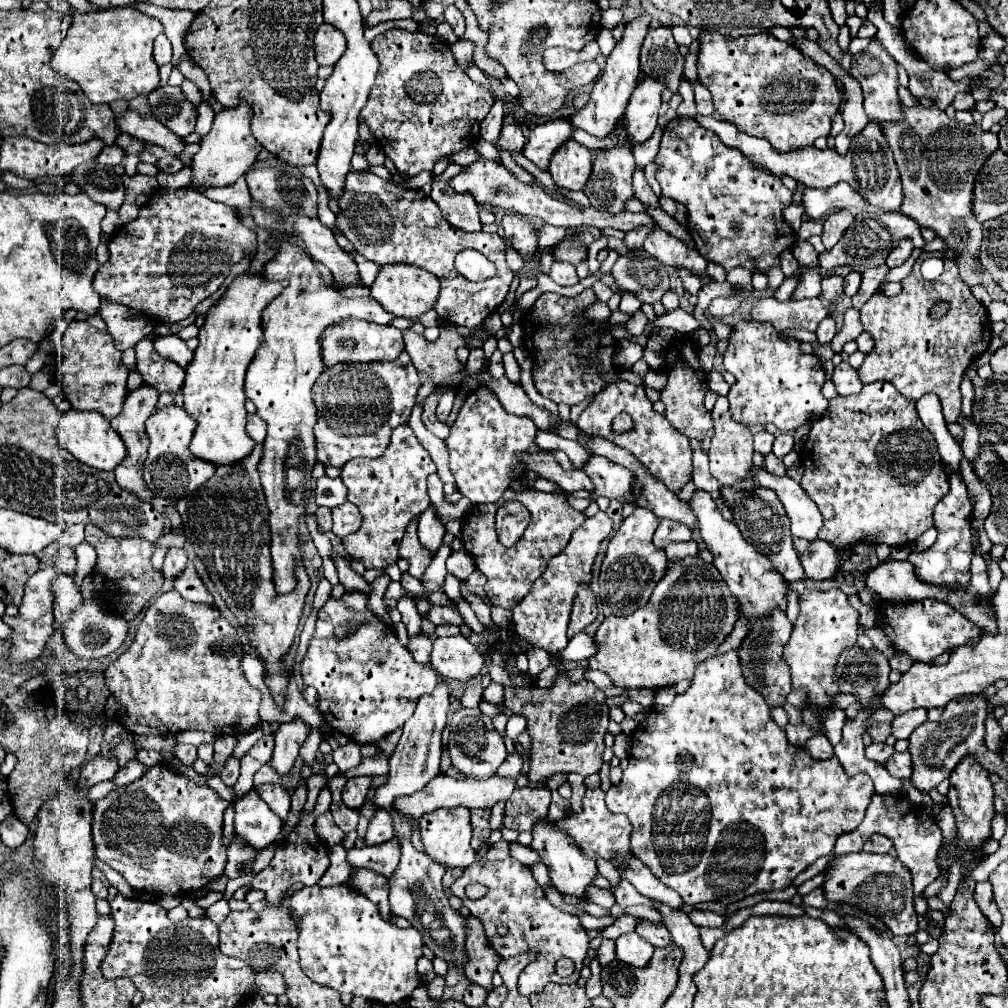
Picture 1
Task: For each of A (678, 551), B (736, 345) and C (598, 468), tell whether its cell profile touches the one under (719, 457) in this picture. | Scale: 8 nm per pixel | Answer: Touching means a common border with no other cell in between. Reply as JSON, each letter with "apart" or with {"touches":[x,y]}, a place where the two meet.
{"A":"apart","B":{"touches":[732,416]},"C":"apart"}

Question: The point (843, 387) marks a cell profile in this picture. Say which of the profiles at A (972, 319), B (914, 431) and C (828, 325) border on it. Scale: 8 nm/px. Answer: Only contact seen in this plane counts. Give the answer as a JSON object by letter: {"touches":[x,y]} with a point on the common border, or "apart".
{"A":{"touches":[859,378]},"B":{"touches":[851,394]},"C":"apart"}

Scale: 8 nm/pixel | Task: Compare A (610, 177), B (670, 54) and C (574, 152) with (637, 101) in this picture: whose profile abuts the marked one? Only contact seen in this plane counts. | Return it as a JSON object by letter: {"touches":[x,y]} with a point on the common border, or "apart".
{"A":{"touches":[627,132]},"B":{"touches":[658,79]},"C":"apart"}

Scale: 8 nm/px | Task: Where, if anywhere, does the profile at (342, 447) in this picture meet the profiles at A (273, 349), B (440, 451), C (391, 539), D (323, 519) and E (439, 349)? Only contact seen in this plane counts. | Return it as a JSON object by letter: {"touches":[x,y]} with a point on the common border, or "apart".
{"A":{"touches":[316,415]},"B":{"touches":[410,412]},"C":{"touches":[383,451]},"D":"apart","E":{"touches":[411,360]}}

